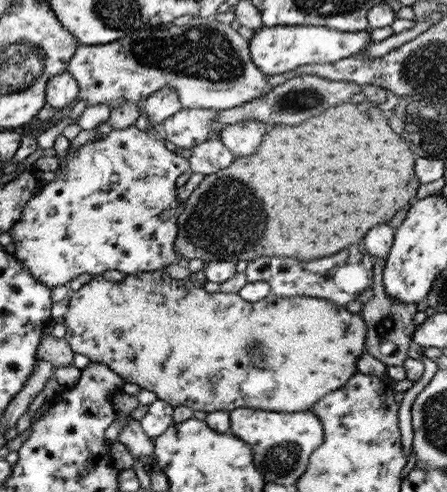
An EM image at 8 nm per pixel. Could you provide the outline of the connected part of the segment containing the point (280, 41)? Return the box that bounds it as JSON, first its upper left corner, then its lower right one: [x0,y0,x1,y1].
[249,26,371,75]

